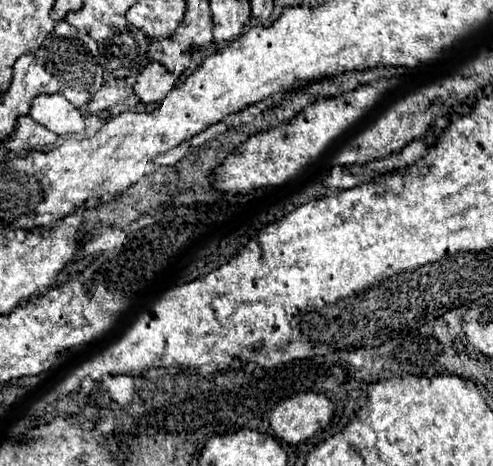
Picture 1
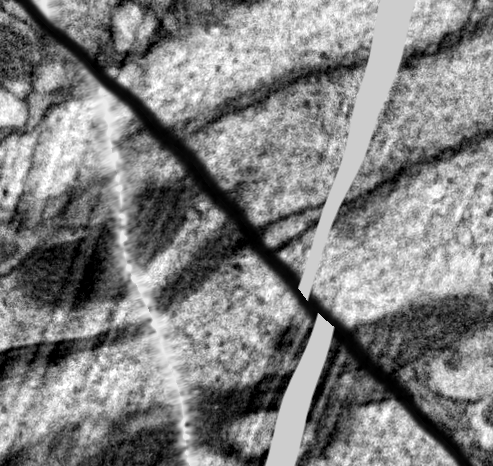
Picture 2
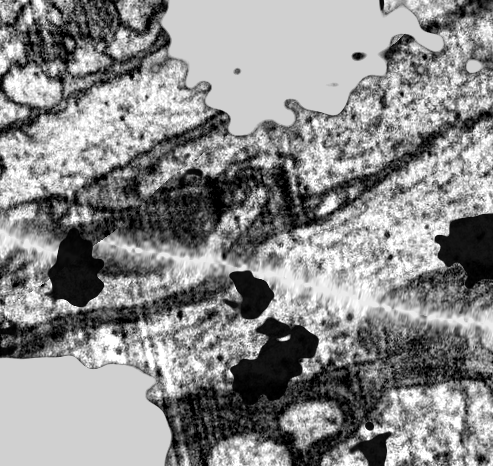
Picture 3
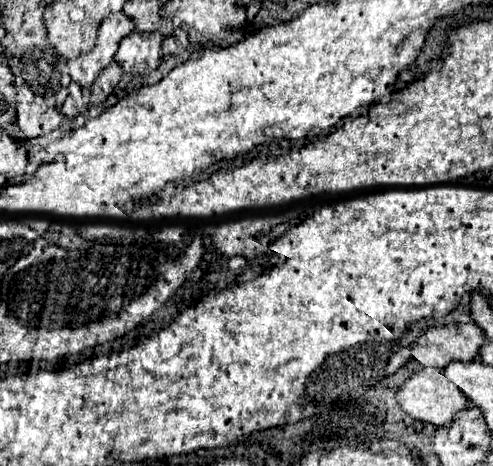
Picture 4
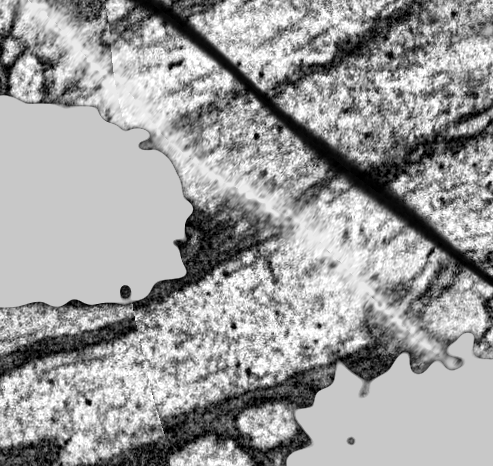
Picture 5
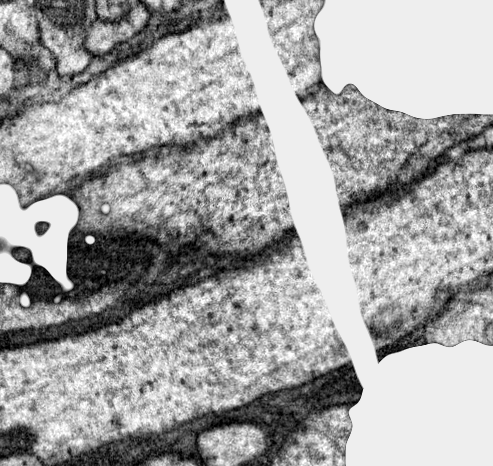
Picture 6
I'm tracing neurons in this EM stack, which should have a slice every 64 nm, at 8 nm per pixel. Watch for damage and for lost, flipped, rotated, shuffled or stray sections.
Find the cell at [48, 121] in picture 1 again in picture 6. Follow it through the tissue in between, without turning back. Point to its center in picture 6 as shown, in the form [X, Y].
[0, 67]

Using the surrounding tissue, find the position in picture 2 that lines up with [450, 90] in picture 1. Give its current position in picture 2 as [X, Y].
[435, 143]

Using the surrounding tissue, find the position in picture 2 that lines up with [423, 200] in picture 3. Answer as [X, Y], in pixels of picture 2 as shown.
[377, 241]

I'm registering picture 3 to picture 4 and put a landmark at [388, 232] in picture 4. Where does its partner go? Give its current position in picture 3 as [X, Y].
[461, 187]

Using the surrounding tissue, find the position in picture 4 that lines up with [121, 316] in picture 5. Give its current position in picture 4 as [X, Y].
[74, 344]

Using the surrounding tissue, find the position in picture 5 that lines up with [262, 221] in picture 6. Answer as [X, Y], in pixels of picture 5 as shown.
[287, 182]

